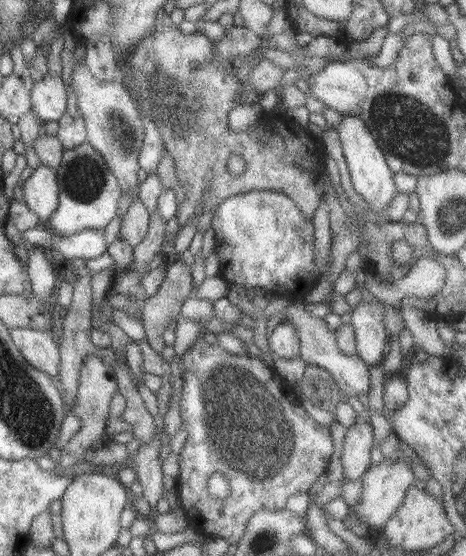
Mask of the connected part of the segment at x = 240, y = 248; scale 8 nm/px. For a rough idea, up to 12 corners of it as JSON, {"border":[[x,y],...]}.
{"border":[[283,193],[213,212],[218,277],[300,300],[317,284],[312,219]]}

